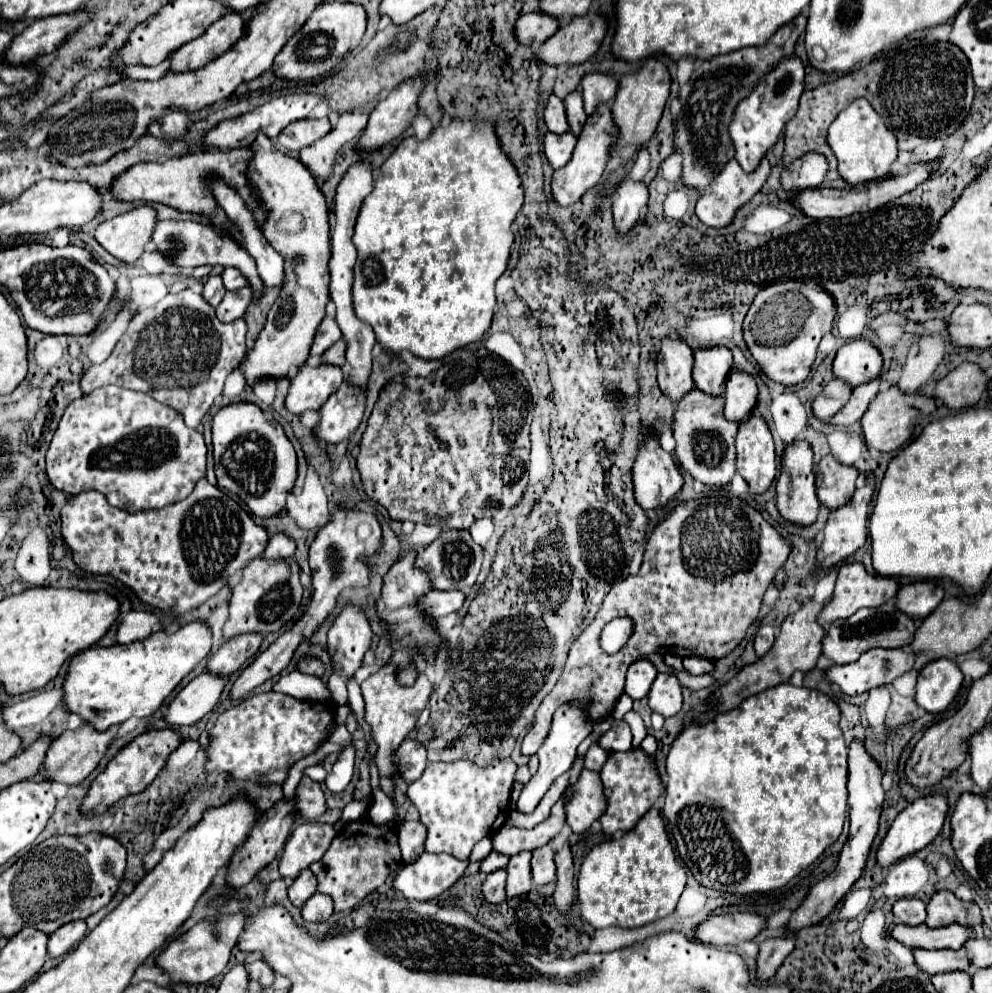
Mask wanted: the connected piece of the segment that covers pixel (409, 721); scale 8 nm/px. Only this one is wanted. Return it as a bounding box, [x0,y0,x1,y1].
[354,647,432,801]

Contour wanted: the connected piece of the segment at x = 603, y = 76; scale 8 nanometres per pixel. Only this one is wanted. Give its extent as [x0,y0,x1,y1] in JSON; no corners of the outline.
[582,71,616,115]

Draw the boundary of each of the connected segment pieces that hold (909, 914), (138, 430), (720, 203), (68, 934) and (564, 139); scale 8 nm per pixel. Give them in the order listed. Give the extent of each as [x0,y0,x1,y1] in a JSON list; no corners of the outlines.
[[892,899,926,925],[46,385,206,513],[696,157,770,227],[48,921,88,957],[544,131,578,169]]

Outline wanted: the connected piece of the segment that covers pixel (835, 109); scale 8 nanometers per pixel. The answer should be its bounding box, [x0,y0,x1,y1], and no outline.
[784,31,974,179]

